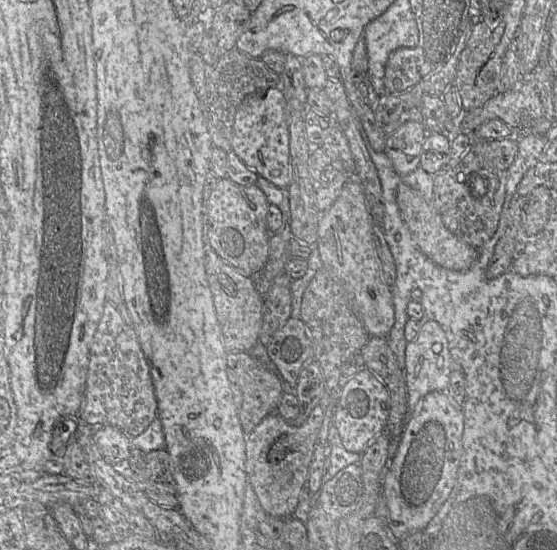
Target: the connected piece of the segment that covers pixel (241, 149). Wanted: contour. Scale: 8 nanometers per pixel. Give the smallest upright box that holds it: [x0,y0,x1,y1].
[232,87,291,188]

